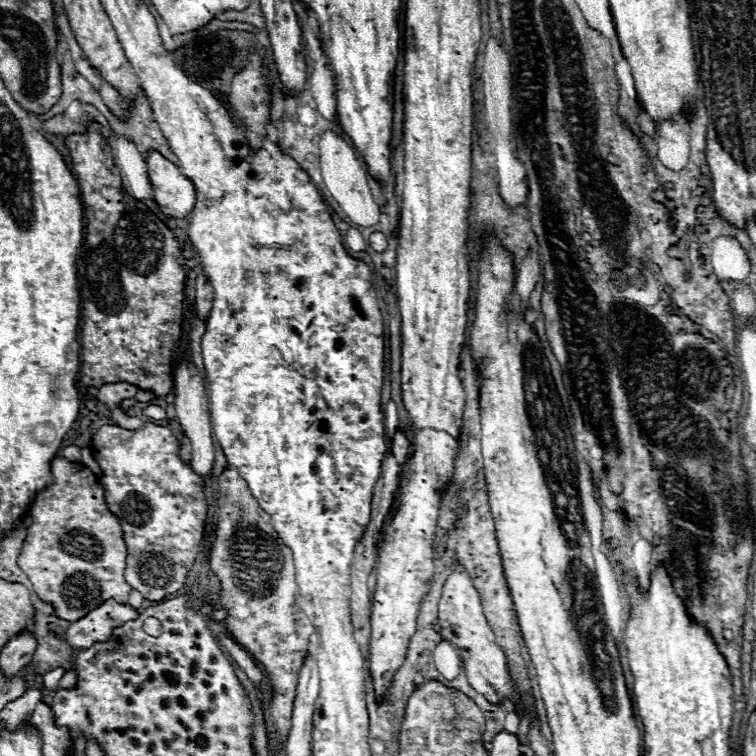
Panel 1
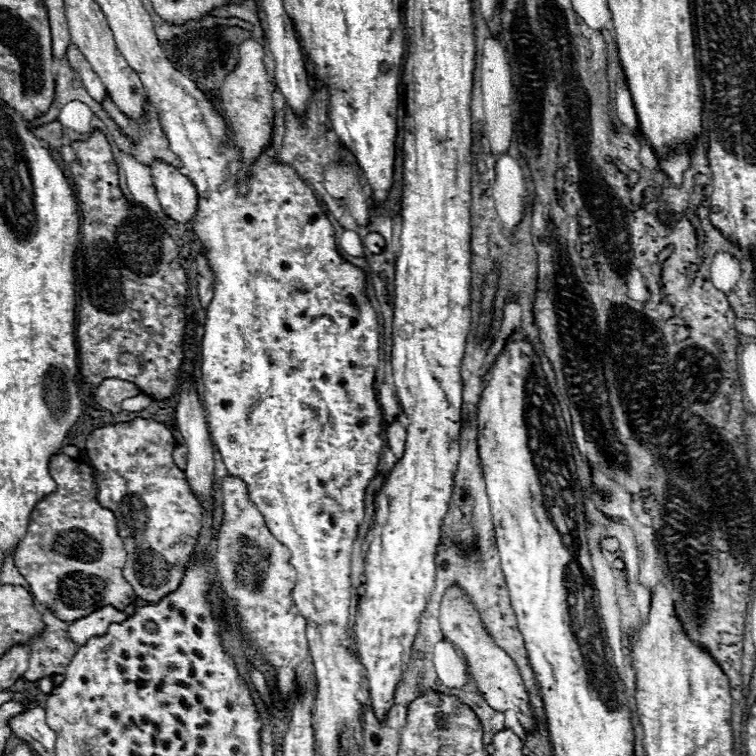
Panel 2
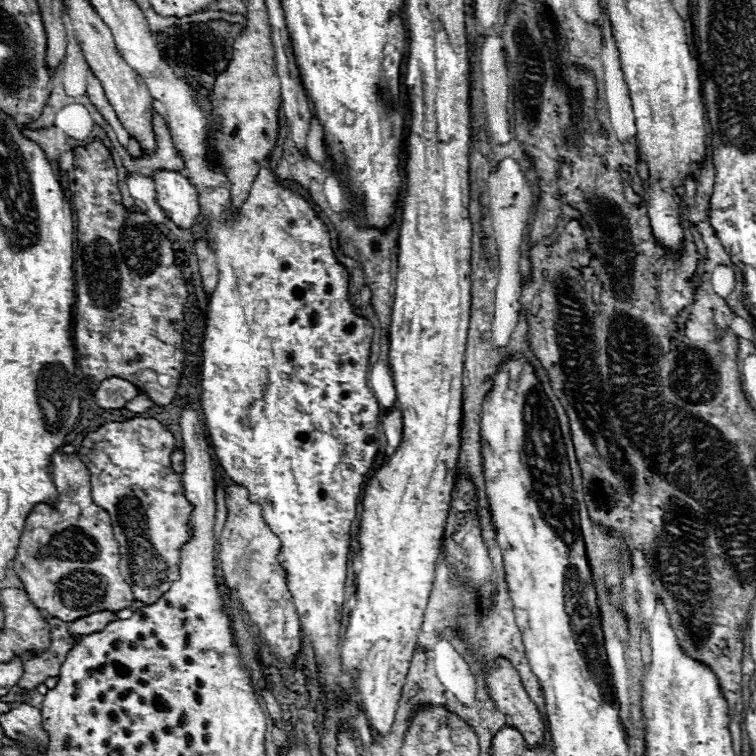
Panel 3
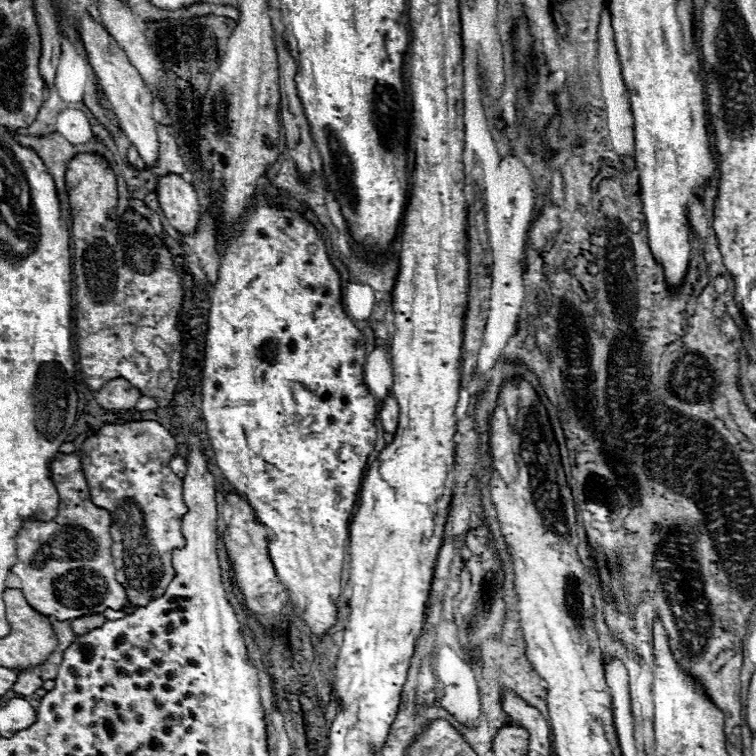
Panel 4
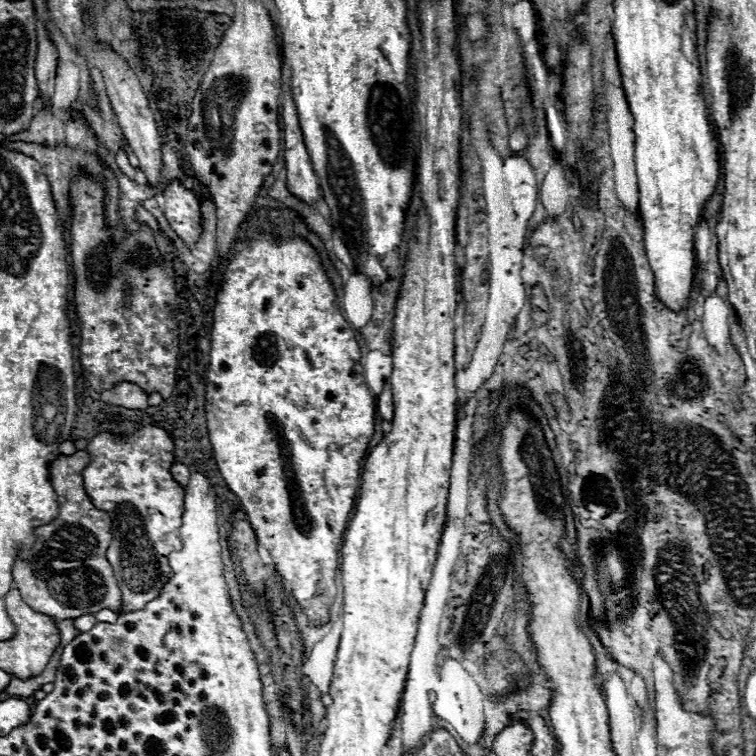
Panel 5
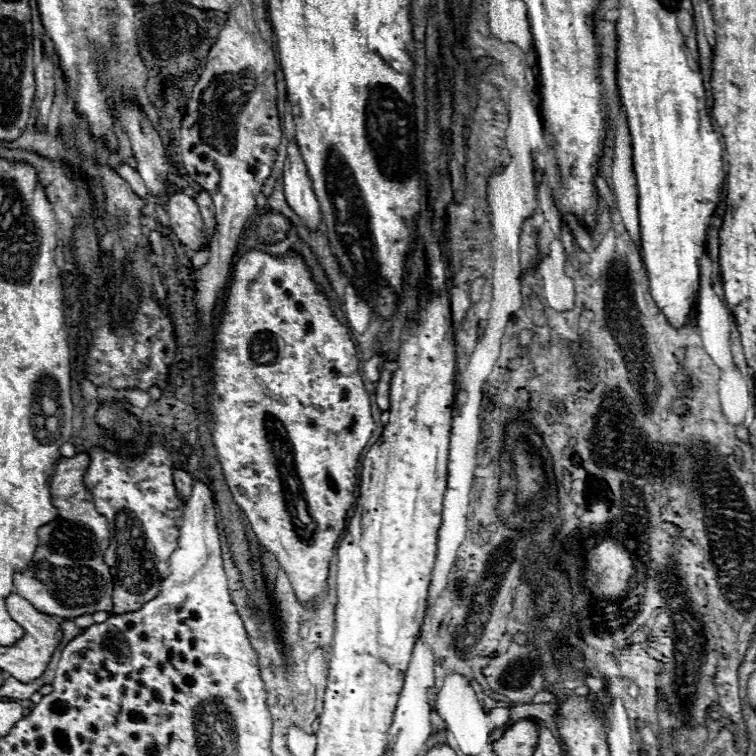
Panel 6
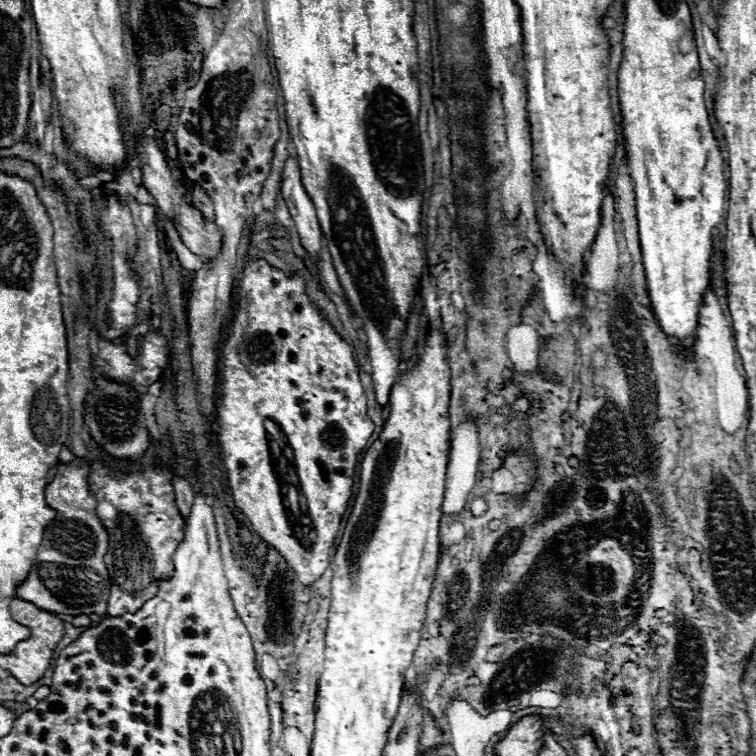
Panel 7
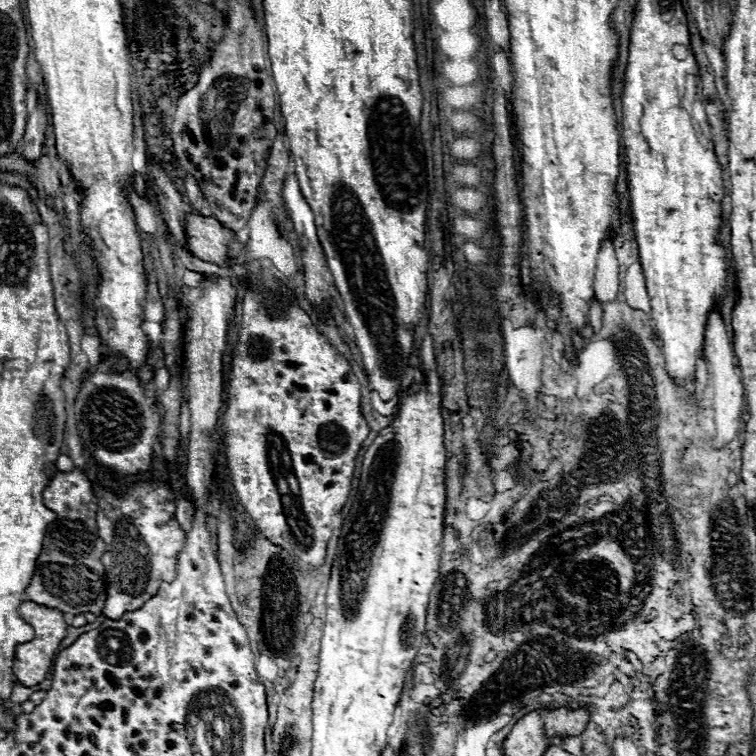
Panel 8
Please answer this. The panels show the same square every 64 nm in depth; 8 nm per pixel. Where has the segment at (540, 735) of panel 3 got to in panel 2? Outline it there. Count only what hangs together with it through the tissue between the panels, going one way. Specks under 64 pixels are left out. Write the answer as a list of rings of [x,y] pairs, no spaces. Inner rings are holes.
[[[450,588],[446,592],[442,606],[440,606],[440,626],[442,626],[444,636],[462,650],[464,660],[468,662],[470,672],[472,672],[474,680],[478,682],[478,688],[480,688],[484,700],[498,712],[514,710],[524,732],[536,732],[536,722],[534,722],[530,700],[528,700],[528,692],[524,688],[524,682],[518,674],[516,664],[504,650],[494,646],[492,638],[482,630],[476,610],[470,604],[466,604],[460,588]]]

